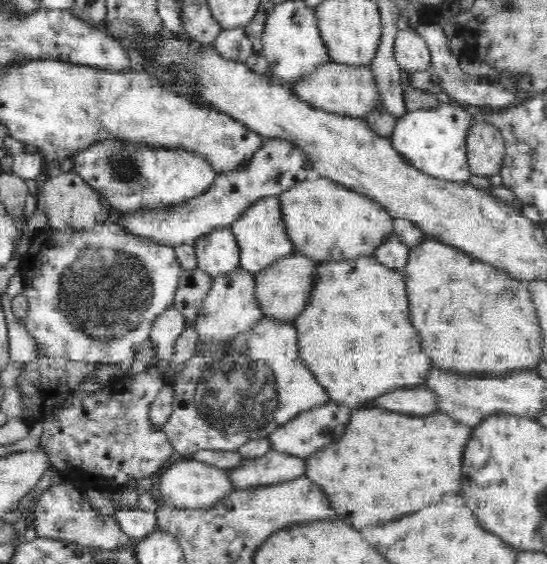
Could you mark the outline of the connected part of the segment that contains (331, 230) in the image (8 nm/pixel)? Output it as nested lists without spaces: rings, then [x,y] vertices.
[[[328,178],[301,181],[279,196],[283,203],[283,215],[286,227],[289,229],[290,240],[294,241],[298,247],[297,253],[310,255],[314,260],[336,262],[363,256],[371,257],[378,247],[384,245],[388,237],[392,237],[397,230],[396,219],[382,207],[381,203]]]

